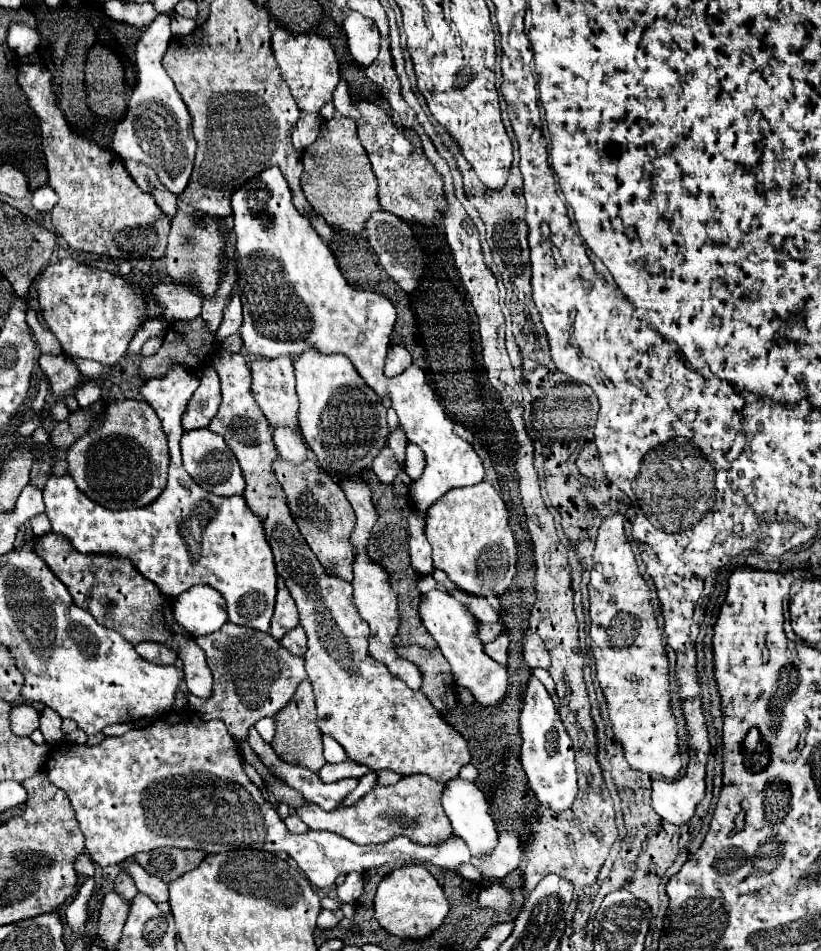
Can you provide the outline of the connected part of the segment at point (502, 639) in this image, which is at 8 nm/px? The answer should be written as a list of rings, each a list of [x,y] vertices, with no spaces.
[[[499,635],[495,641],[491,641],[491,643],[485,645],[485,651],[497,663],[507,665],[507,647],[509,647],[509,637],[507,635]]]

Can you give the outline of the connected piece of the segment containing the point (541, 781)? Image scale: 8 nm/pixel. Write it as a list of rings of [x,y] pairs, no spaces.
[[[535,677],[529,679],[521,709],[521,763],[527,773],[527,785],[537,797],[537,801],[549,803],[549,809],[555,813],[567,811],[577,795],[577,775],[571,739],[559,719],[559,713],[553,705],[551,695]]]

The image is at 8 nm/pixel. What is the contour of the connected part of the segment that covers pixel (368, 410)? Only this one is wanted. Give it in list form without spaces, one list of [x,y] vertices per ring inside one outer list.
[[[315,347],[303,351],[295,359],[295,377],[297,377],[297,397],[299,397],[299,427],[303,429],[303,439],[309,449],[315,453],[321,469],[329,475],[339,475],[339,479],[357,475],[361,469],[371,467],[373,457],[385,447],[389,425],[387,425],[387,409],[381,403],[381,397],[365,385],[357,369],[349,361],[347,355],[325,355]]]

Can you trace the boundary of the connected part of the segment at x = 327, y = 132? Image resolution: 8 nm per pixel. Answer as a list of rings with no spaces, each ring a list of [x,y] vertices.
[[[335,113],[333,119],[321,123],[319,137],[303,151],[301,187],[311,207],[335,227],[355,235],[365,235],[369,213],[377,211],[377,181],[371,171],[369,157],[357,139],[357,123],[351,117]]]

